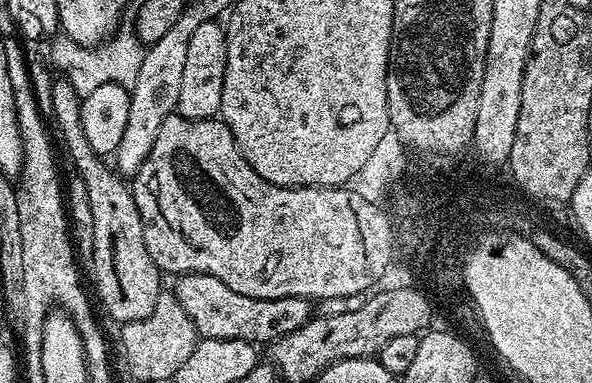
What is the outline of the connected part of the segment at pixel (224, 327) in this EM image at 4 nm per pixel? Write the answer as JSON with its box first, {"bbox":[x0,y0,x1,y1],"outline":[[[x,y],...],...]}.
{"bbox":[173,273,313,343],"outline":[[[185,273],[174,278],[173,292],[185,307],[185,315],[193,319],[195,330],[200,338],[241,339],[252,343],[270,343],[289,331],[297,331],[313,316],[312,302],[305,297],[282,297],[281,299],[253,299],[249,295],[241,295],[233,291],[233,287],[225,287],[221,279],[213,275]]]}

